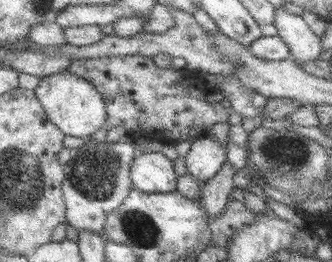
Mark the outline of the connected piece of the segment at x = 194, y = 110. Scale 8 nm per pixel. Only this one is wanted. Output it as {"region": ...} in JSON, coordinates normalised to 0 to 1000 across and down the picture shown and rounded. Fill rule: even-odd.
{"region":[[[431,210],[331,214],[289,225],[229,225],[199,263],[211,279],[280,317],[295,347],[316,366],[328,454],[325,485],[373,485],[392,523],[416,531],[443,527],[485,542],[533,546],[539,538],[578,542],[596,519],[633,500],[651,469],[681,469],[699,416],[678,385],[627,389],[627,355],[645,347],[636,324],[602,275],[572,267],[530,267],[524,260],[485,260],[461,218]]]}

